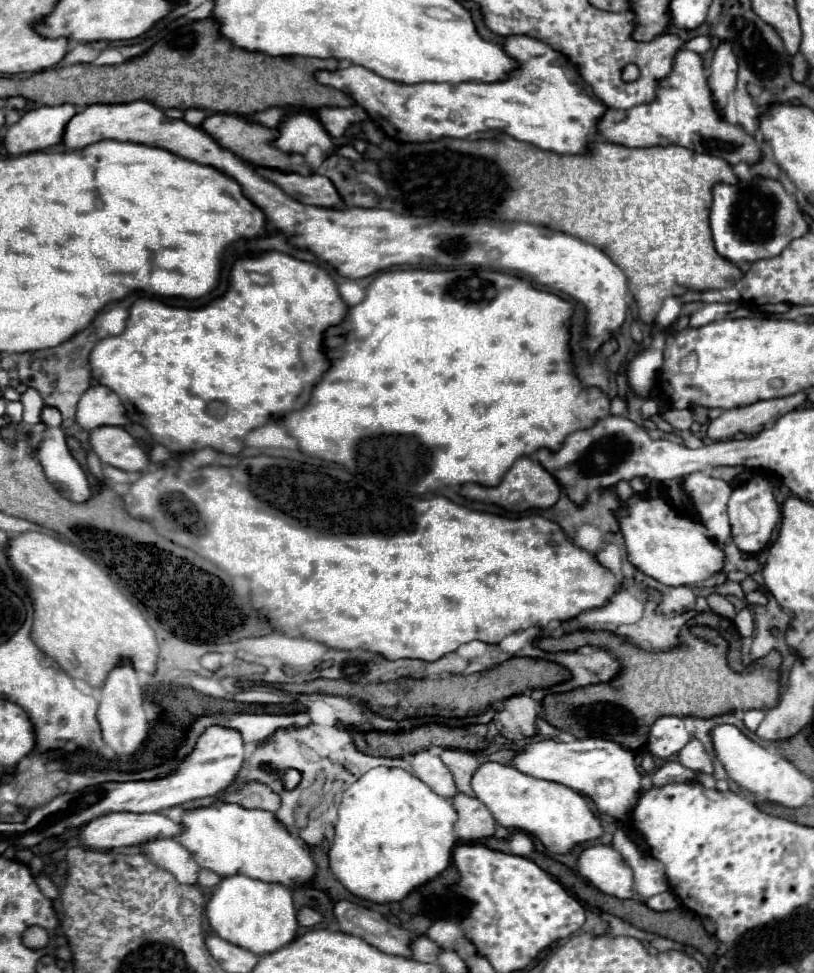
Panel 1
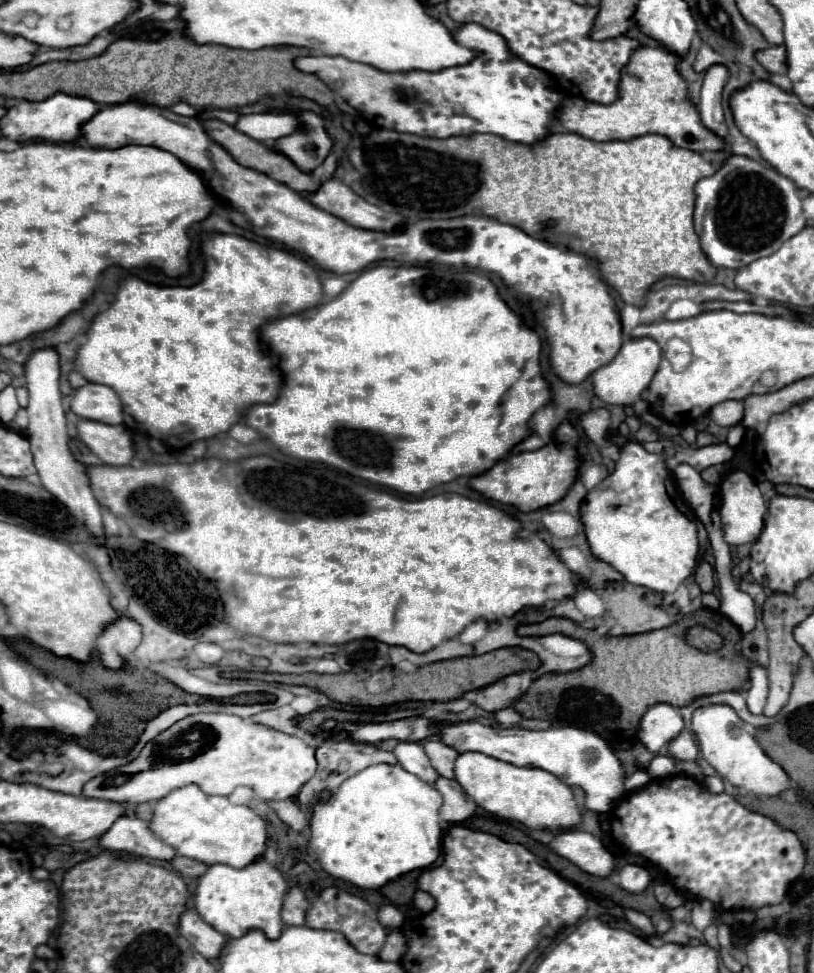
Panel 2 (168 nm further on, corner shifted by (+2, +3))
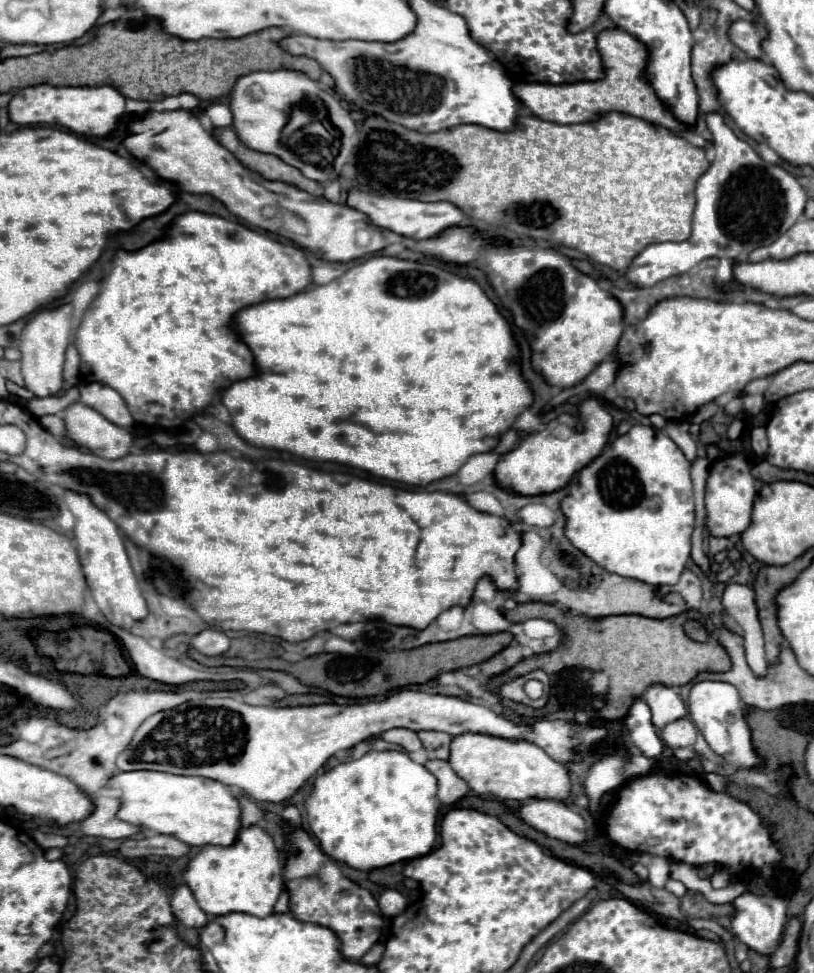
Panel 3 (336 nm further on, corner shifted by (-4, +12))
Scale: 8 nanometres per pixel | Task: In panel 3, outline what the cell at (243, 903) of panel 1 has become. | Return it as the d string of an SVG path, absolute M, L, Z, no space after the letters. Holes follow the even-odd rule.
M249 826L241 828L239 840L233 846L201 848L201 852L189 862L183 878L205 914L223 916L231 912L246 912L264 919L272 915L273 906L283 890L283 864L273 838L263 828Z

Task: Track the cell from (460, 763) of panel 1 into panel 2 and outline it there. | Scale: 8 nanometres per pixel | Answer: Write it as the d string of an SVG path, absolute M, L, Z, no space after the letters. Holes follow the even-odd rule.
M425 741L423 749L425 749L425 753L427 753L427 757L429 757L431 765L433 765L433 769L441 777L453 779L453 763L459 757L459 753L455 749L451 749L451 747L447 747L441 741Z

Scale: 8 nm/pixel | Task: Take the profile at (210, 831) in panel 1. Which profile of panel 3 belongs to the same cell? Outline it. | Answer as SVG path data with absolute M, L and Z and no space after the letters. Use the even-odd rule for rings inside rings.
M137 770L137 772L117 772L109 780L111 788L119 788L123 792L121 796L121 810L117 818L143 826L145 830L153 830L157 834L169 834L175 836L181 842L187 842L189 846L231 846L237 842L237 834L241 830L241 804L239 800L217 780L209 780L203 776L177 776L177 774L165 774L165 772L147 772L147 770Z

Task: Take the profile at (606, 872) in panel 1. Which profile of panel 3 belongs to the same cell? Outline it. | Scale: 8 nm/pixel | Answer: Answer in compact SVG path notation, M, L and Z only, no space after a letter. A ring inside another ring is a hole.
M527 800L521 810L521 818L549 838L581 846L587 838L587 824L581 814L573 812L567 804L555 800Z

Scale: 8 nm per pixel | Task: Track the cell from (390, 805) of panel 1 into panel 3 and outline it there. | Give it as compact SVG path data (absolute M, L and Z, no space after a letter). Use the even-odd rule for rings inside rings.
M367 752L365 756L337 764L333 770L317 776L311 796L305 802L311 832L319 840L321 850L337 862L355 870L375 870L401 860L413 860L433 850L437 840L437 816L441 802L437 802L437 778L405 752Z

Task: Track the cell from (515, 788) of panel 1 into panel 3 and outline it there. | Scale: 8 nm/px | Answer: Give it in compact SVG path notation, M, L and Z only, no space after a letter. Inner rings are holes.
M461 734L451 742L449 764L475 794L493 794L501 800L519 802L523 802L523 798L565 802L571 794L567 768L551 760L545 750L531 742L511 742L487 734Z

